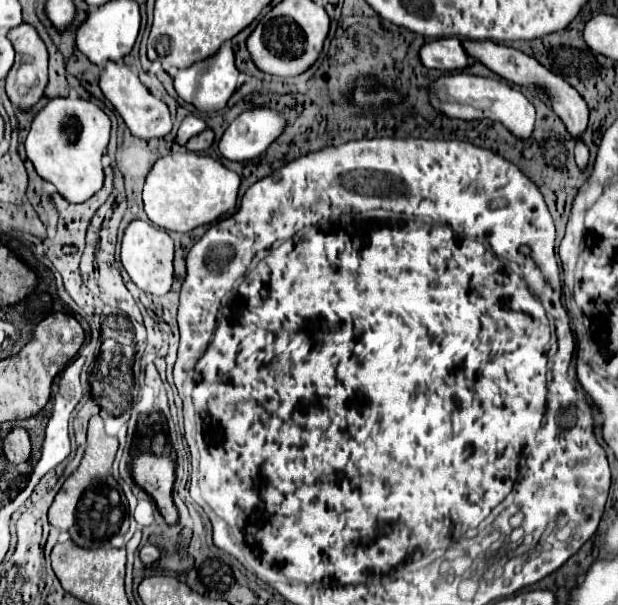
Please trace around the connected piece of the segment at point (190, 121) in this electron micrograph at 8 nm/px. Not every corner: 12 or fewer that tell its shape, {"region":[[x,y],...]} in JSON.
{"region":[[185,116],[177,132],[177,144],[207,128],[207,124],[195,116]]}

